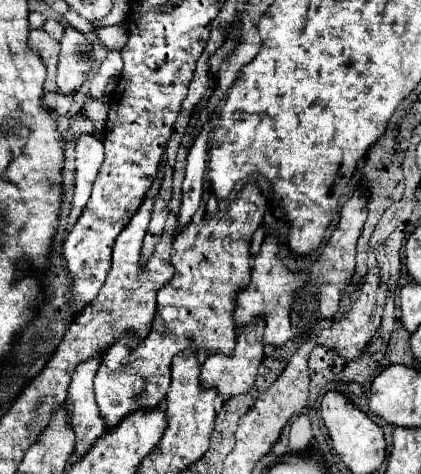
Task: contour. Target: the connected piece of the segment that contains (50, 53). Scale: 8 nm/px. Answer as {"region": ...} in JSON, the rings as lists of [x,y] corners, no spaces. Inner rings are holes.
{"region":[[[44,29],[30,31],[30,45],[44,57],[44,65],[48,69],[48,77],[44,83],[44,91],[56,91],[56,67],[58,67],[58,55],[60,55],[60,43],[52,39]]]}

